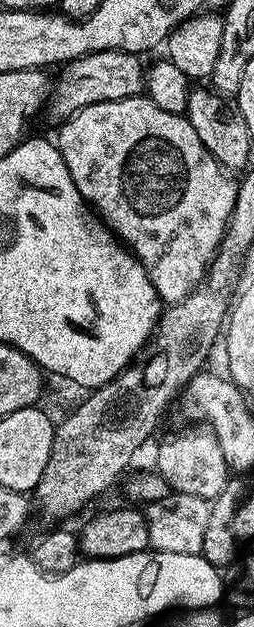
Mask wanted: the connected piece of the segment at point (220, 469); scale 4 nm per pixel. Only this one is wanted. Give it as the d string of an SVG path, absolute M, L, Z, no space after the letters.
M188 425L177 435L166 436L156 451L155 470L168 482L172 491L190 493L190 497L209 501L220 496L230 478L228 462L226 457L222 457L222 445L218 445L218 437L214 437L206 425Z

